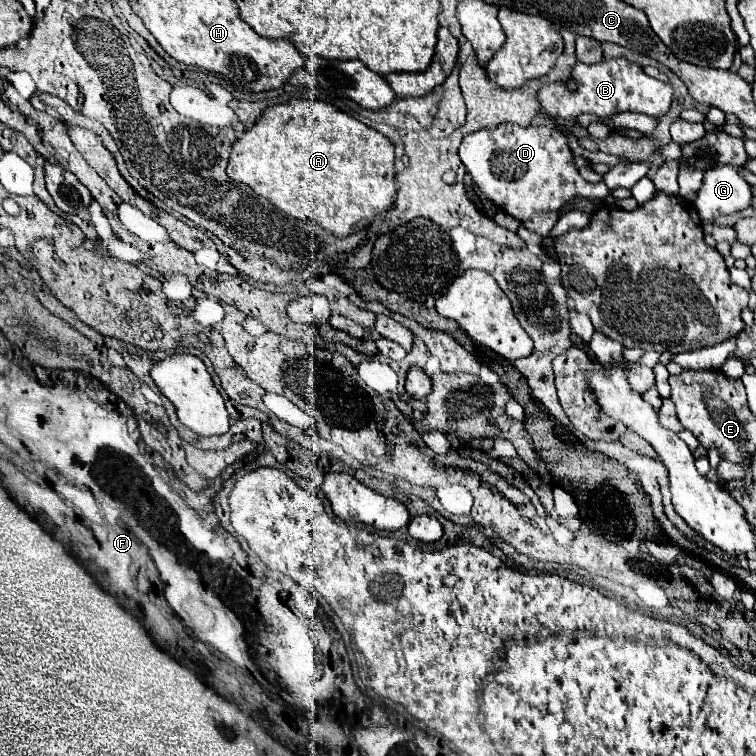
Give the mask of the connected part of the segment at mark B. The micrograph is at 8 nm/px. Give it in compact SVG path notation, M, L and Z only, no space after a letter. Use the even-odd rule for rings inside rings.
M613 58L591 66L577 62L571 70L569 80L575 82L575 88L569 88L569 82L547 82L541 84L541 88L537 90L537 100L549 116L567 120L581 114L595 114L607 118L621 112L641 112L661 118L671 106L671 86L647 76L639 64L625 58Z

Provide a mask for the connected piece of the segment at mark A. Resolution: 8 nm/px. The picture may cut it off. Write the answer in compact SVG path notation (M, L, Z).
M291 100L287 104L279 104L279 106L269 106L263 116L259 118L259 122L247 130L235 144L233 144L233 150L231 150L231 158L229 158L229 166L227 166L227 176L233 180L233 182L243 182L247 186L251 186L259 196L267 198L273 206L279 208L279 204L287 204L287 216L293 216L297 220L313 220L317 222L323 230L331 232L333 236L337 238L345 238L353 232L359 232L363 228L367 228L369 224L373 224L375 218L379 218L381 214L385 214L387 210L391 210L393 206L393 200L395 200L395 154L393 154L393 144L391 140L387 140L383 134L375 132L373 128L365 126L363 122L351 118L349 114L341 112L339 108L335 108L333 104L327 104L327 102L317 102L317 100Z

